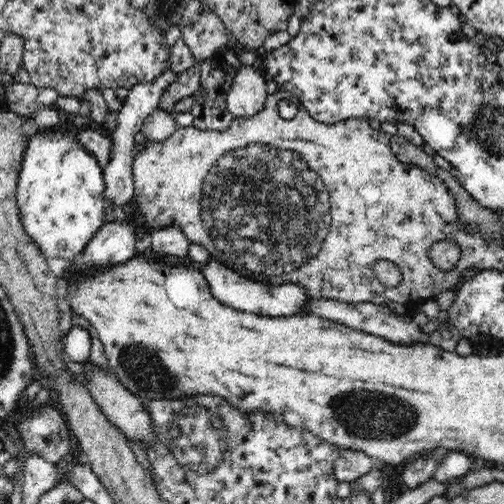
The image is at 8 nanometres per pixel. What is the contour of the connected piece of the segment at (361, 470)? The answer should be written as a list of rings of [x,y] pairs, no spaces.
[[[341,449],[335,454],[331,462],[334,476],[339,482],[352,482],[364,474],[368,474],[375,462],[364,452],[354,452],[350,449]]]

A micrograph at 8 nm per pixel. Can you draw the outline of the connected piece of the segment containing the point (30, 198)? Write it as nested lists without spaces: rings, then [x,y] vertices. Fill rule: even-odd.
[[[70,126],[41,131],[30,140],[17,180],[19,218],[40,255],[75,261],[108,220],[104,173],[94,155],[70,136],[59,136]]]

